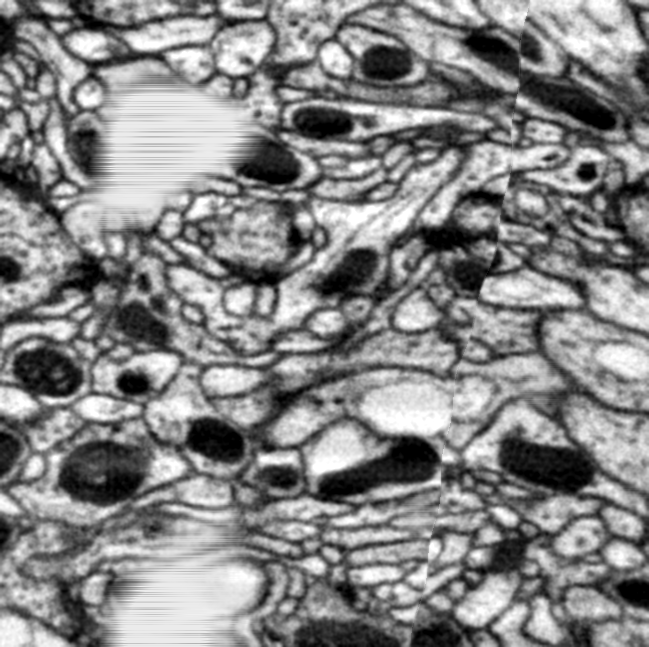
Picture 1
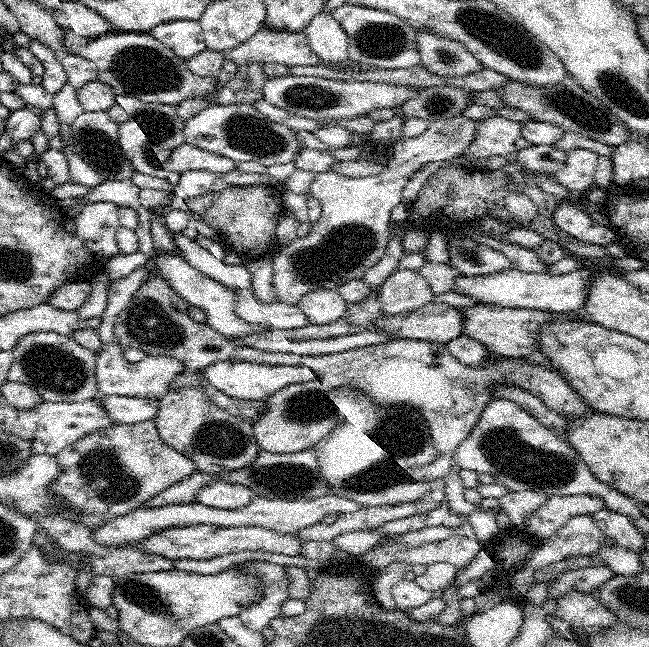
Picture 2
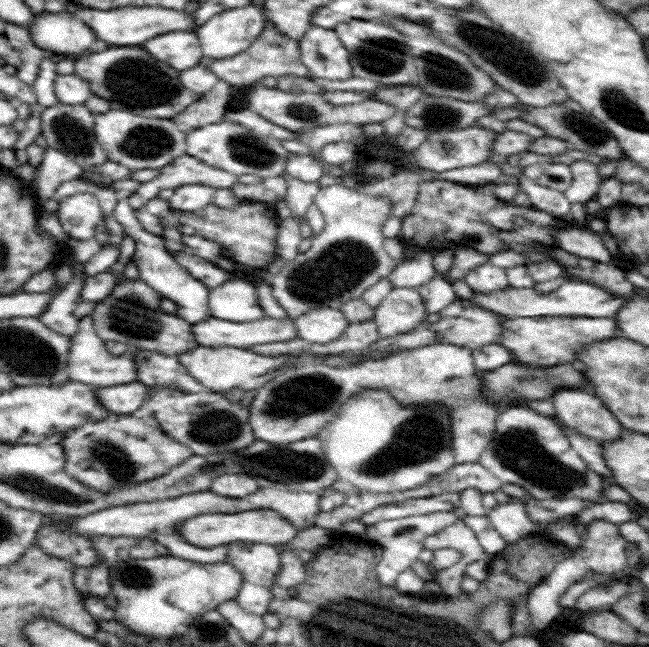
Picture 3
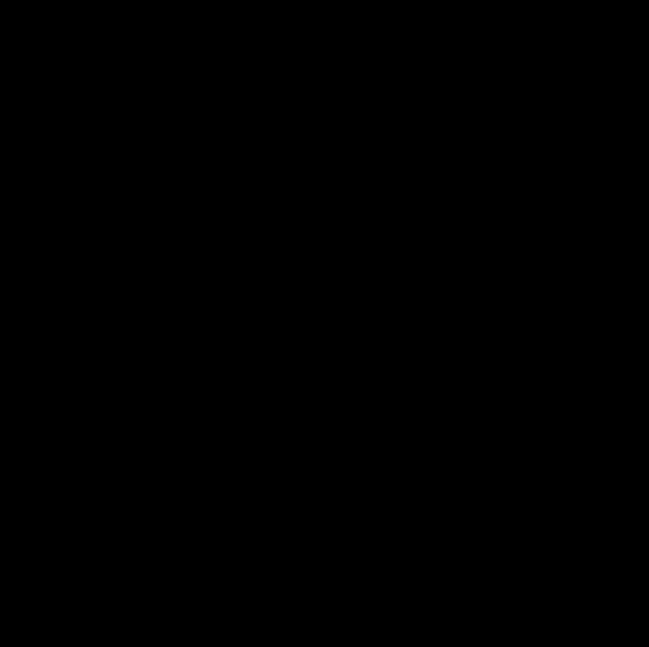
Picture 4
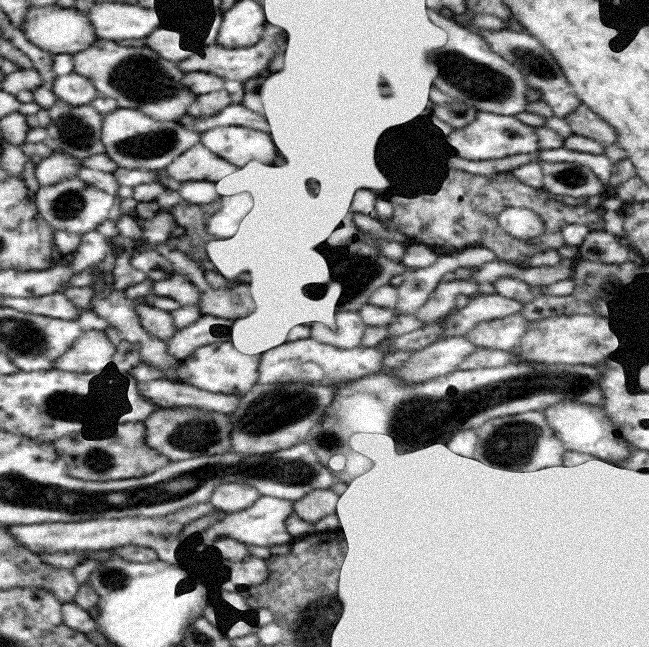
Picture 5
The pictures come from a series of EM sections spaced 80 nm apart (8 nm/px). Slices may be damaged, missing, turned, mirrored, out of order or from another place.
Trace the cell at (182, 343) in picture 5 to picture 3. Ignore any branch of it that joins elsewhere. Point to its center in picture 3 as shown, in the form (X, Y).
(214, 332)

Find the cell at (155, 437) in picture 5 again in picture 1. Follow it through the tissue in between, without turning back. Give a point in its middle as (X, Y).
(180, 416)

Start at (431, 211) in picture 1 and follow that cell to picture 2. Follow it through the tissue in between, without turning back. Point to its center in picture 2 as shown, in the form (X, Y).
(496, 136)

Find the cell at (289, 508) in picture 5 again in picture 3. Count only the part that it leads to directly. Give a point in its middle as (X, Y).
(266, 526)

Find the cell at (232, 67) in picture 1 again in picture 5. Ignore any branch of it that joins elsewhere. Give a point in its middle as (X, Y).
(242, 26)

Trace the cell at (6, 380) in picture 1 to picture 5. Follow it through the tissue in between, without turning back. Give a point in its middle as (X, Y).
(31, 341)

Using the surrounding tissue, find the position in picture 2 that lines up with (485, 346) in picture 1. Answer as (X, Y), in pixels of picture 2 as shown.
(474, 346)

